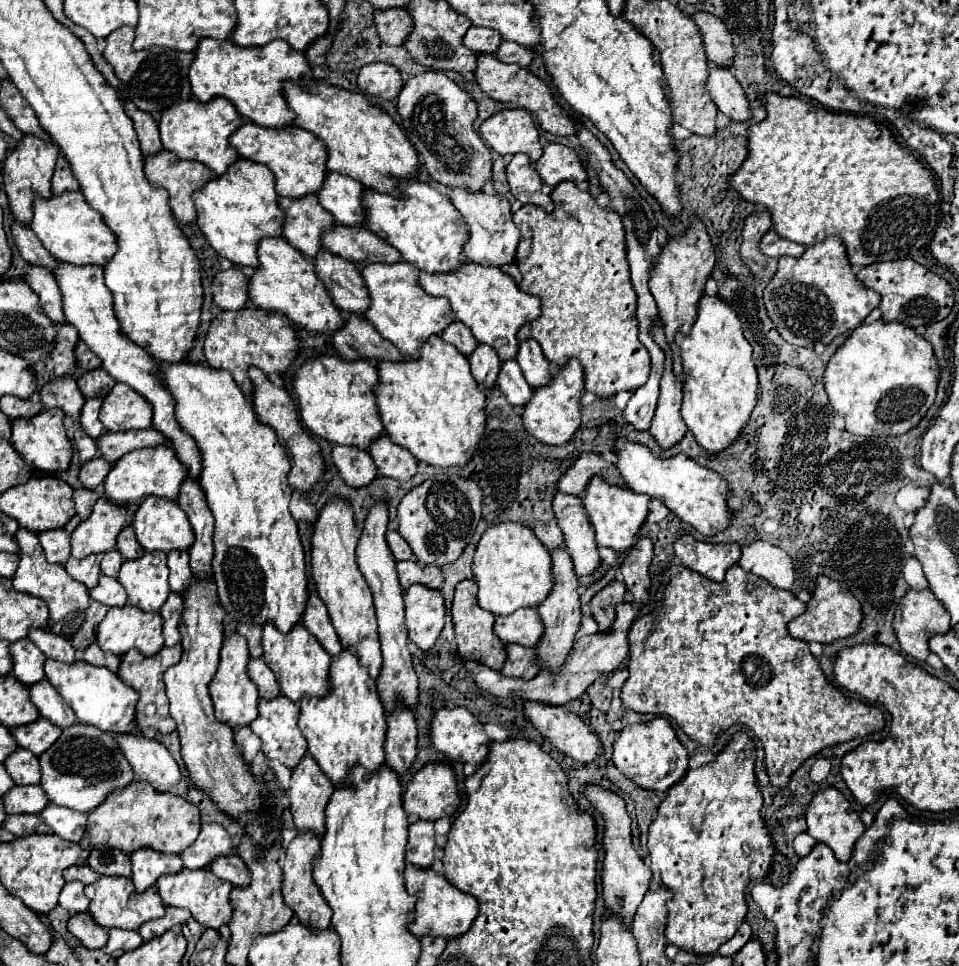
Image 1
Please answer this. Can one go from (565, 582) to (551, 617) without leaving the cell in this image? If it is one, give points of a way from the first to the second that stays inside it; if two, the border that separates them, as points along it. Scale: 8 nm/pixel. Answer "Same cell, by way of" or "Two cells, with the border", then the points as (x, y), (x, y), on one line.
Same cell, by way of (554, 613)

